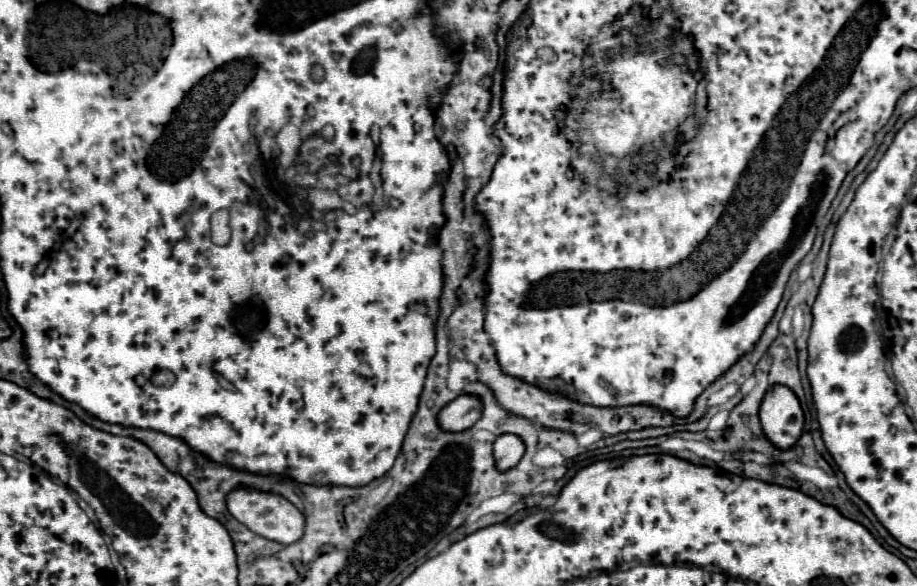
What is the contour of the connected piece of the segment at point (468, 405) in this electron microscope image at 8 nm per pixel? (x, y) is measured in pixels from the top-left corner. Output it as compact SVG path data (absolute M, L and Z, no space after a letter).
M460 394L440 410L440 426L444 430L466 430L482 416L482 400L472 394Z

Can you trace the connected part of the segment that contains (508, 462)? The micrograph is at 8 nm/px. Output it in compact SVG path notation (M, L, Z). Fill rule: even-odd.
M500 434L494 440L496 466L500 466L500 470L508 470L508 468L516 466L520 462L520 458L524 456L524 452L526 452L526 446L516 434Z

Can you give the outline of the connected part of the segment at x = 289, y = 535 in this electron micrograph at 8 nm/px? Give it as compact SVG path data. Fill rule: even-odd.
M236 488L226 496L226 504L230 514L242 522L244 526L248 526L252 532L268 538L268 540L276 540L282 544L292 544L296 540L300 540L302 532L304 532L304 516L300 514L300 510L290 504L284 496L280 494L272 494L272 492L262 492L256 488Z

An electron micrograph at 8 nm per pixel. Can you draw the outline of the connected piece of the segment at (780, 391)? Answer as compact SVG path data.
M774 384L760 404L760 422L774 446L794 446L804 426L804 412L796 394L788 386Z

